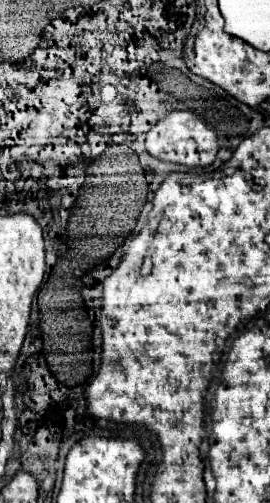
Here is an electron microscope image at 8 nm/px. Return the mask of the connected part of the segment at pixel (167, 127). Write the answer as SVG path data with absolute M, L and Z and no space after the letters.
M174 110L148 132L146 150L160 160L196 168L196 166L208 166L214 162L218 152L218 142L216 142L216 134L196 114L192 114L190 110Z

